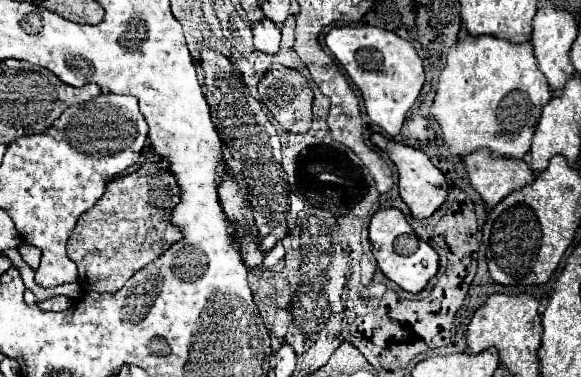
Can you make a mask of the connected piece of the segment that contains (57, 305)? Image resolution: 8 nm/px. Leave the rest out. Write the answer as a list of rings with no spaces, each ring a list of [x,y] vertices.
[[[59,295],[59,297],[53,297],[53,299],[47,299],[47,301],[39,303],[39,307],[43,311],[65,311],[65,309],[71,307],[71,303],[73,303],[73,299]]]

